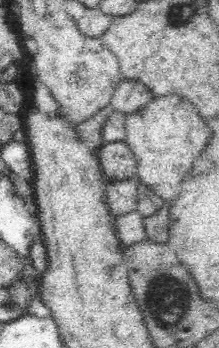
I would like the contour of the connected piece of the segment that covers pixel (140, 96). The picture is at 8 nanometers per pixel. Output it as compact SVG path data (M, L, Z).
M122 79L114 90L109 106L126 114L140 110L151 98L152 91L136 80Z

